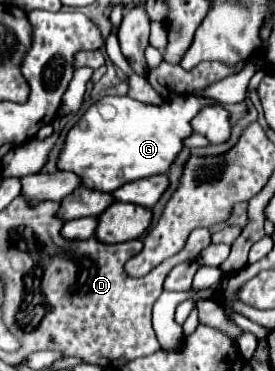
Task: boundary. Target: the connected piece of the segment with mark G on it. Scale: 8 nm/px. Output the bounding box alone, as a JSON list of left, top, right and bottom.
[57,94,217,192]

